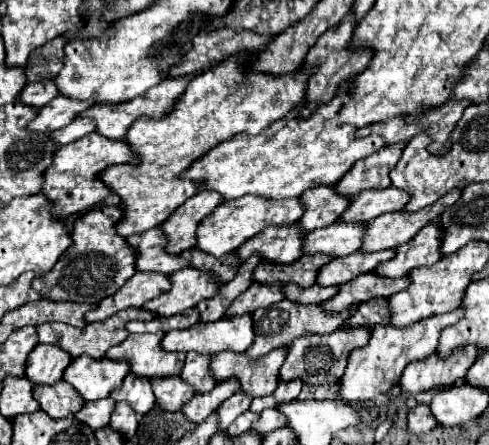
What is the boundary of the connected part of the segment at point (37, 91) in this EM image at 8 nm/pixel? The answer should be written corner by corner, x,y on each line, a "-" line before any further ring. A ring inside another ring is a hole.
49,80
49,82
31,82
31,84
27,84
23,88
19,100
29,104
29,106
41,108
41,106
45,106
45,102
51,102
55,96
59,96
57,86
55,86
53,80

